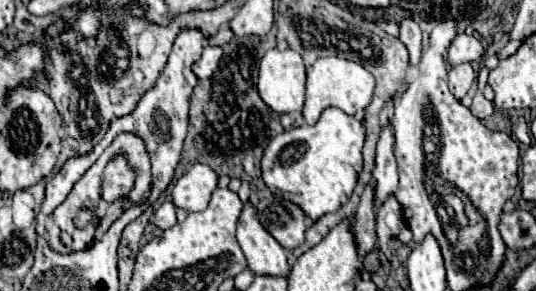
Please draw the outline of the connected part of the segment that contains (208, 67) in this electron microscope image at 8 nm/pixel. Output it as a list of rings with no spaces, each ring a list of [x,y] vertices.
[[[207,44],[207,46],[203,48],[201,58],[193,64],[193,72],[197,74],[197,78],[199,78],[199,80],[205,80],[207,76],[211,76],[211,74],[215,72],[221,56],[223,56],[223,48]]]

